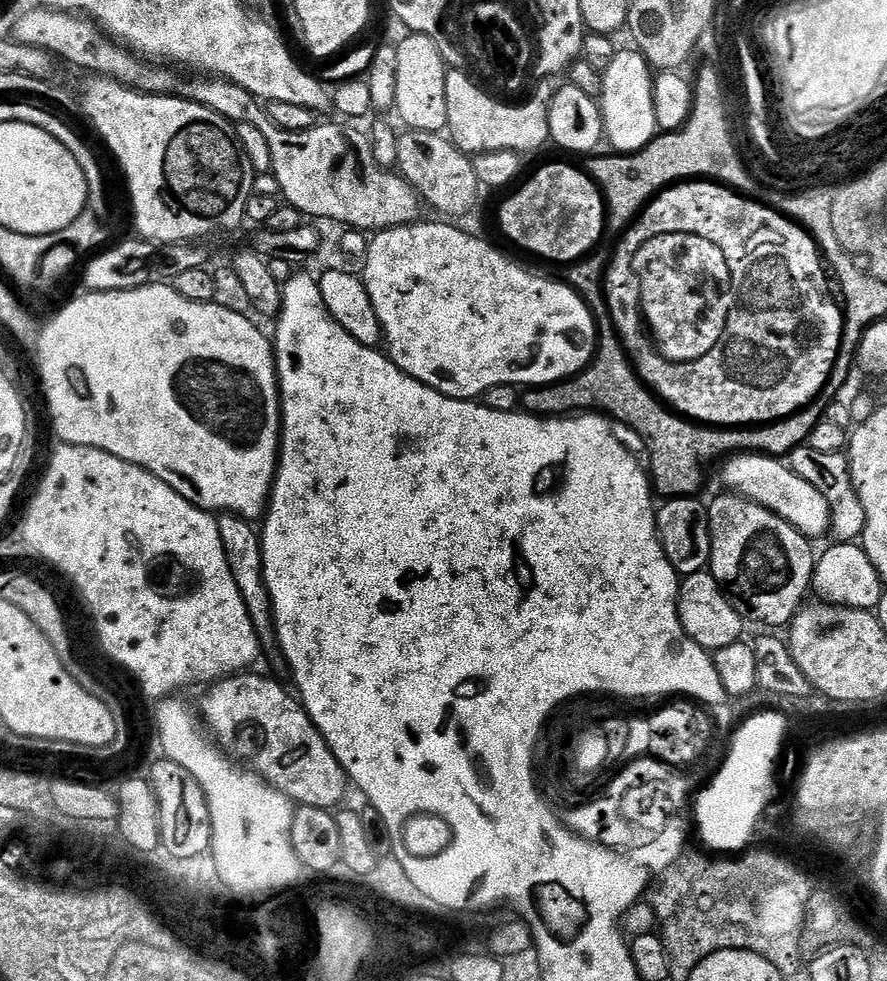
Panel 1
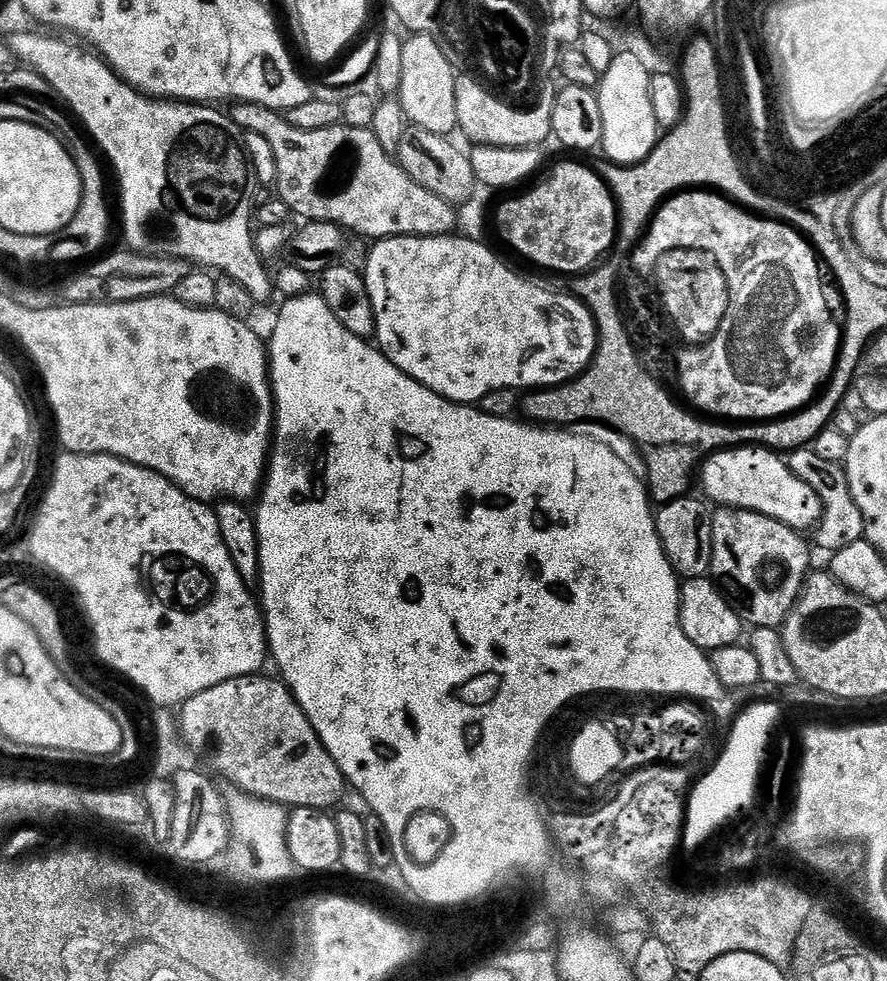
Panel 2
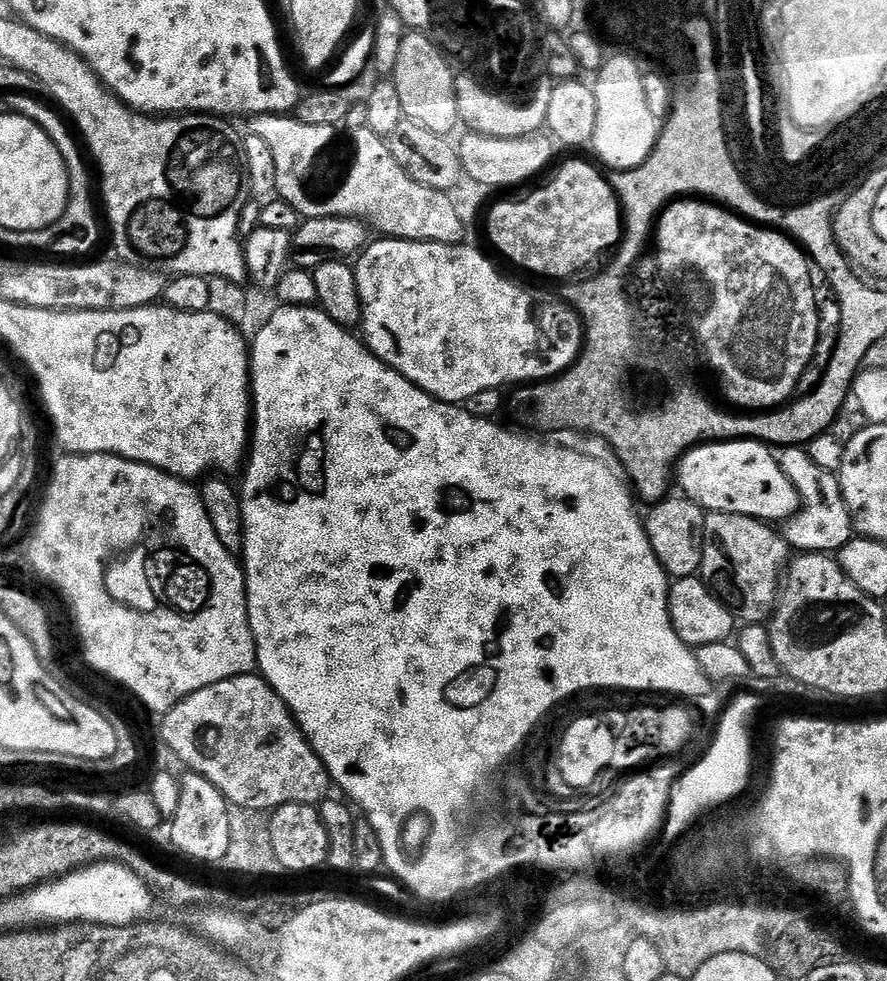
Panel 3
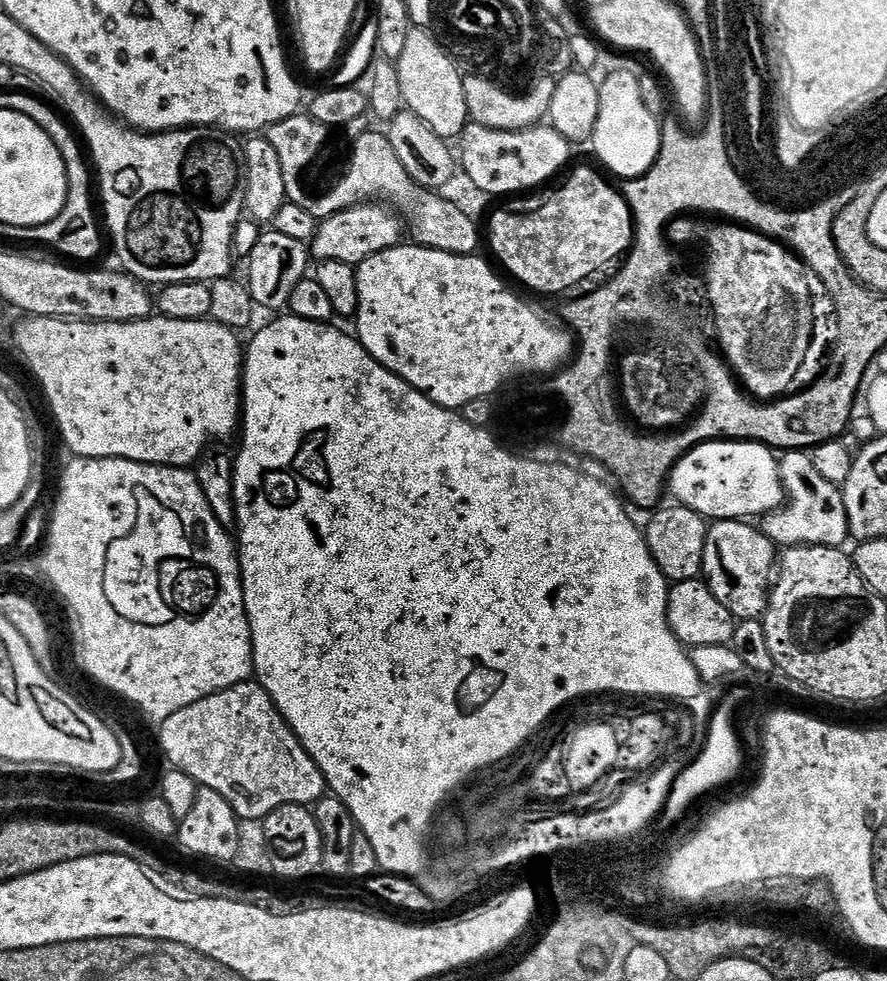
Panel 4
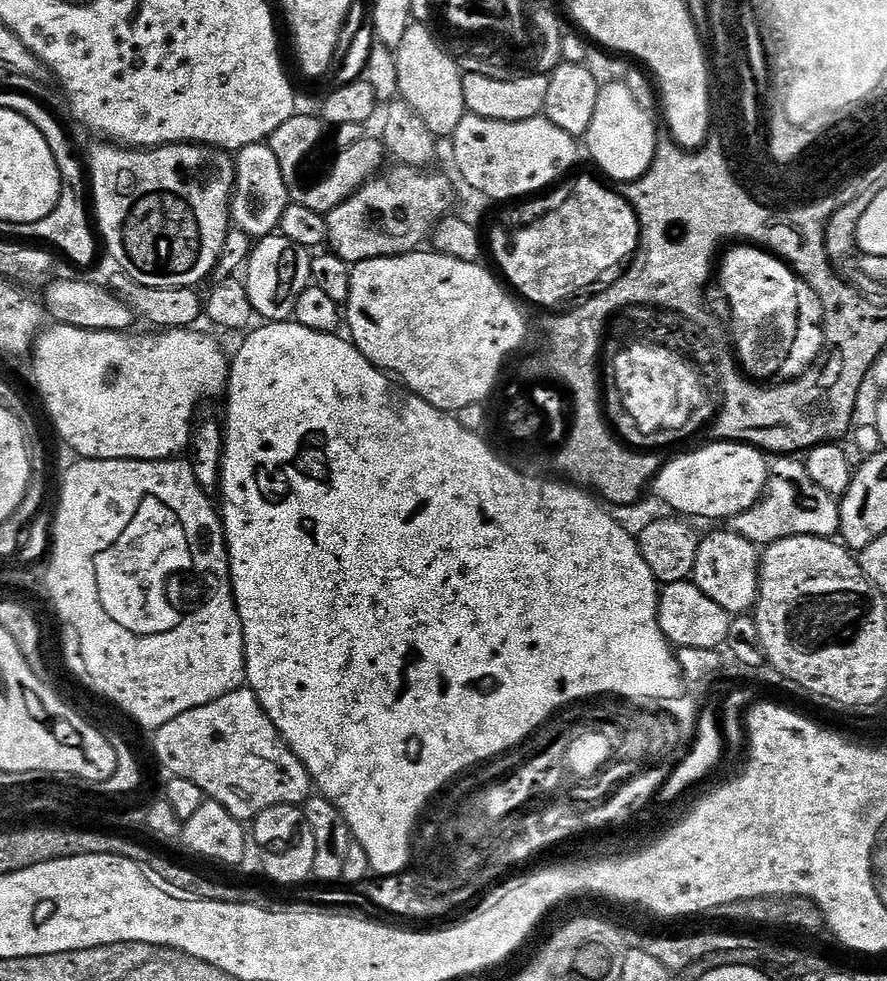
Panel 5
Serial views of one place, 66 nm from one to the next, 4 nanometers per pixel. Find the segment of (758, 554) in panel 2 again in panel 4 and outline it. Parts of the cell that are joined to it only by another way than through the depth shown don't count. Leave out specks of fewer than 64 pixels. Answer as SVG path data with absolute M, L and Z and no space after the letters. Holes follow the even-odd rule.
M718 520L708 525L702 579L710 594L730 610L737 622L763 617L778 564L777 545L754 525L742 520Z

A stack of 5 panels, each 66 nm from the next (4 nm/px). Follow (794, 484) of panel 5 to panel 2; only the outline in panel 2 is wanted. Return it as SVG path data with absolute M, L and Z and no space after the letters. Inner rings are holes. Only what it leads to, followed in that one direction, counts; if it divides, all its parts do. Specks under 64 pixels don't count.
M808 446L787 453L786 463L795 476L802 478L802 482L806 482L806 486L810 486L810 490L814 490L814 494L818 494L824 507L822 518L814 529L814 535L816 535L817 546L825 554L837 552L864 539L862 512L858 510L858 502L854 502L854 498L850 494L848 479L840 464L826 462L826 458L818 458L818 454Z

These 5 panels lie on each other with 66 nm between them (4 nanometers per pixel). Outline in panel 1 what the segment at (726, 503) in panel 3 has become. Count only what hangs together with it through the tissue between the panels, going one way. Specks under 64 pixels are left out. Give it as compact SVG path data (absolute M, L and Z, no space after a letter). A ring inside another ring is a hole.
M737 454L723 461L720 480L729 493L744 496L750 502L778 514L794 530L798 530L810 542L819 536L827 537L832 527L832 515L826 498L806 478L794 474L783 459L763 454Z

